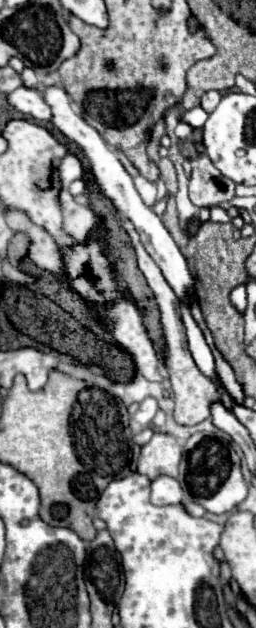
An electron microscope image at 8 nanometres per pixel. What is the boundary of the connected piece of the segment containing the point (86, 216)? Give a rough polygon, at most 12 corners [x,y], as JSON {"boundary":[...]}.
{"boundary":[[62,189],[64,229],[84,241],[98,223],[90,205],[78,205],[68,189]]}

